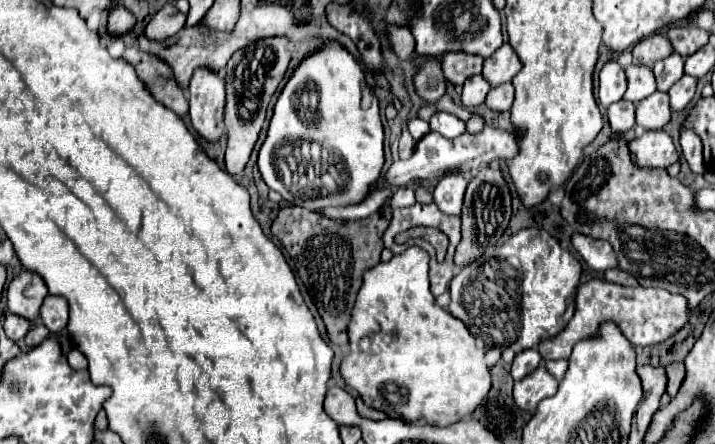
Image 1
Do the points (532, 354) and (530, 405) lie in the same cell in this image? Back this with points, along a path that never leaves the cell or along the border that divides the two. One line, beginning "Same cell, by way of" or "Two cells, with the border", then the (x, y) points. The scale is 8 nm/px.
Two cells, with the border (515, 381), (522, 380), (522, 378), (525, 378), (527, 375), (530, 375), (534, 370), (536, 370), (536, 368), (538, 368), (539, 365), (542, 364)

